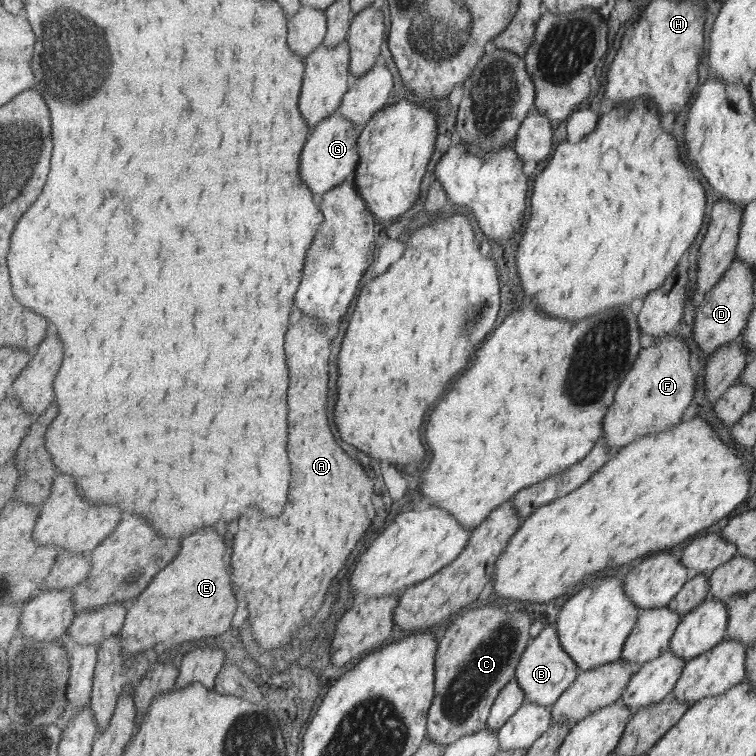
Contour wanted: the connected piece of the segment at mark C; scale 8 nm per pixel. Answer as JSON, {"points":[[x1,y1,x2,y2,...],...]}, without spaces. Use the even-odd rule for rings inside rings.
{"points":[[497,603,480,605,477,609,464,610,451,621,441,638,436,654,436,697,429,714,428,739,447,748,459,739,475,734,488,725,492,708,499,694,516,678,522,654,531,643,531,616,514,610,513,603,507,607]]}

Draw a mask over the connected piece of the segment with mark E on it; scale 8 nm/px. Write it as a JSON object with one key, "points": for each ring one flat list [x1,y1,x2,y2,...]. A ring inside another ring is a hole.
{"points":[[217,528,197,530,193,536,183,540,183,550,175,562,155,576,155,582,135,598,131,605,133,608,129,609,120,633,127,666,132,666,129,660,136,654,153,648,155,644,163,644,165,649,171,650,179,643,227,633,233,624,237,598,225,556,227,542]]}

